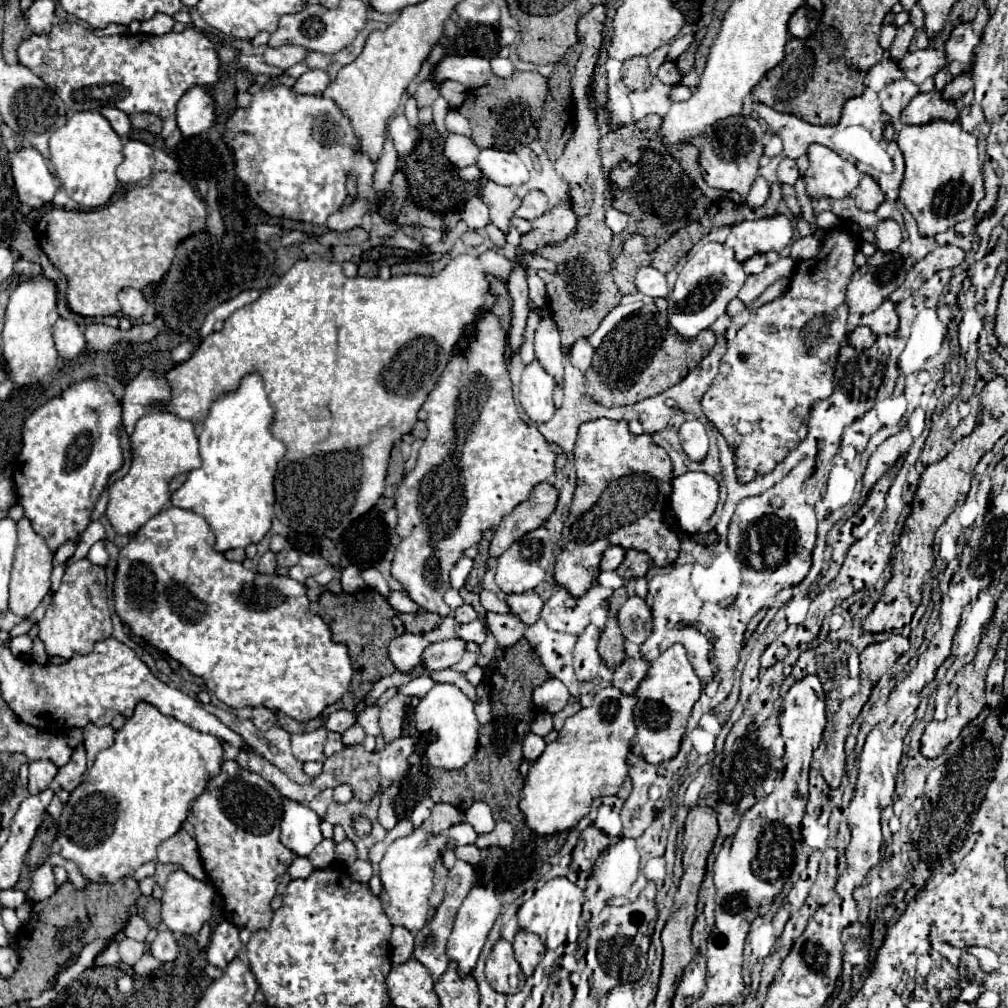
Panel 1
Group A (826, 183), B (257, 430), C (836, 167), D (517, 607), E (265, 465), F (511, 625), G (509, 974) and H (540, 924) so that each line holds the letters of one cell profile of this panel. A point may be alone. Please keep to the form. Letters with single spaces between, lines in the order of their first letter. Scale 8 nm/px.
A C
B E
D
F
G
H

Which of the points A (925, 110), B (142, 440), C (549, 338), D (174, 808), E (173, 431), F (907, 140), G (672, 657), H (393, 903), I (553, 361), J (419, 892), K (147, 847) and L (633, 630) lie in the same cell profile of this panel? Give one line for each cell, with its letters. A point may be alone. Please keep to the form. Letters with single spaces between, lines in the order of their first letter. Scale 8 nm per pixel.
A
B E
C I
D K
F
G
H J
L

